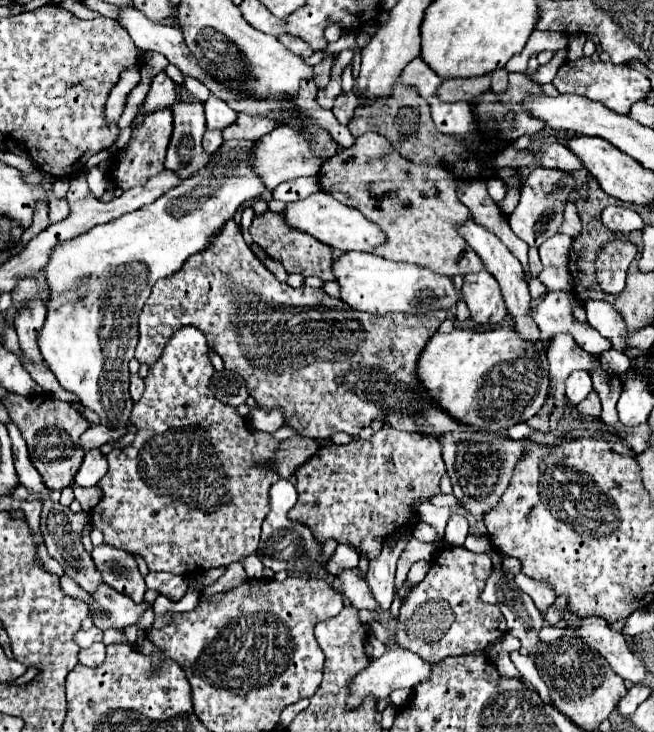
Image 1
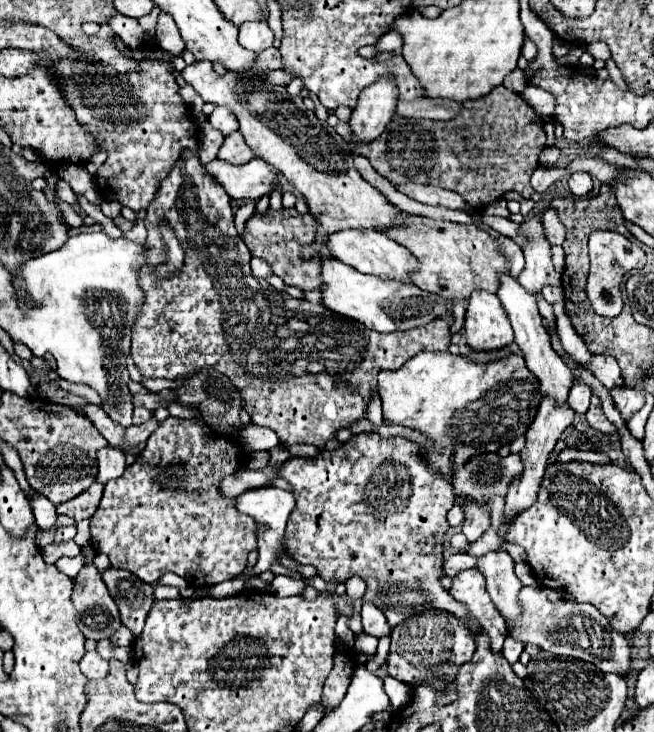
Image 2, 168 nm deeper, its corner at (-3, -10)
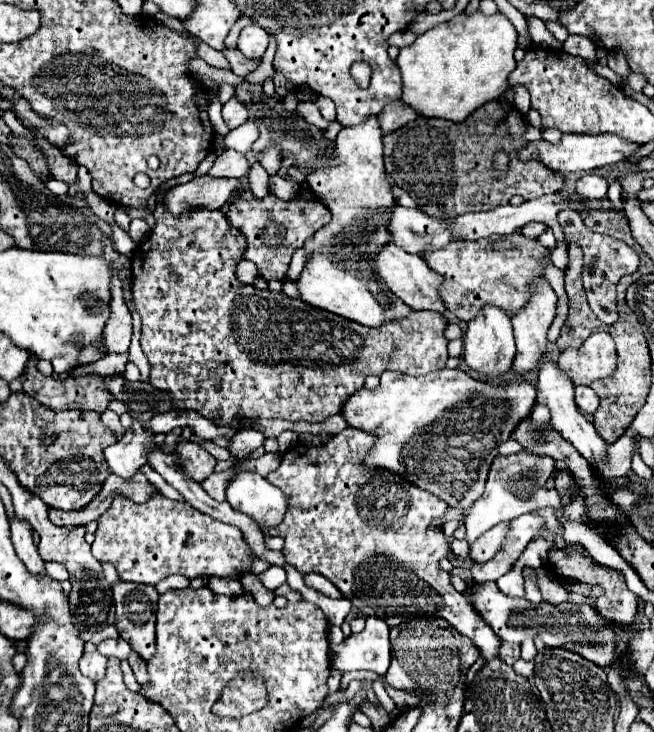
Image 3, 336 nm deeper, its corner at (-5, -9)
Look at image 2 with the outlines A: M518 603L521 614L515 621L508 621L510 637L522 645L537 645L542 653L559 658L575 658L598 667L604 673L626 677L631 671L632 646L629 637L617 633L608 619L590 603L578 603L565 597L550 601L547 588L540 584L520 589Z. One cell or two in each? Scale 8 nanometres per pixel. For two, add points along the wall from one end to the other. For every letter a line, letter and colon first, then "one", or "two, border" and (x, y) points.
A: one

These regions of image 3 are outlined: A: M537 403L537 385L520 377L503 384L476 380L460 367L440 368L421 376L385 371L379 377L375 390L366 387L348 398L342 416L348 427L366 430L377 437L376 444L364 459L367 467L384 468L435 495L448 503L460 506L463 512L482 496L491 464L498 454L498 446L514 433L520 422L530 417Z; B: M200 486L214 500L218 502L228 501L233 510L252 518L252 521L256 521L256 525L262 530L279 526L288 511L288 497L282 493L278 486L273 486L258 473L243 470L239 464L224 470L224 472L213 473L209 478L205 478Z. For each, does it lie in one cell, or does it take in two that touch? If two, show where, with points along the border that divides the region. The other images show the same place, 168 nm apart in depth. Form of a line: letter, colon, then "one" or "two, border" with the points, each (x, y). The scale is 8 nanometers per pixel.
A: one
B: two, border (234, 466), (236, 471), (225, 488), (227, 500)

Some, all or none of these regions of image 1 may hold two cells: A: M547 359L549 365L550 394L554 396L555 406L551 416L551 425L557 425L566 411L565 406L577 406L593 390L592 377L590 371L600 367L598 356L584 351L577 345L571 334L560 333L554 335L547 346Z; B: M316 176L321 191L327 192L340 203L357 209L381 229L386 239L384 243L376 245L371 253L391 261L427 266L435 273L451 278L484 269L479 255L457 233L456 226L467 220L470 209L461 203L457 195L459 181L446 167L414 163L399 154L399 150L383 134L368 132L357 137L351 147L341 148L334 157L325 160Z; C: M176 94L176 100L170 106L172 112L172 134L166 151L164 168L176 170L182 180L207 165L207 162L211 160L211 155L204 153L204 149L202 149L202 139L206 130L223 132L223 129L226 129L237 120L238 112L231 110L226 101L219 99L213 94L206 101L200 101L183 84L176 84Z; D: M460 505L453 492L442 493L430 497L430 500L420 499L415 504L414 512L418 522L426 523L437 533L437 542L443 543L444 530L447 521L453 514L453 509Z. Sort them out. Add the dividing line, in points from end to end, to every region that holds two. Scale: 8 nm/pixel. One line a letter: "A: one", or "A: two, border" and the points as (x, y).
A: two, border (589, 372), (581, 369), (575, 370), (563, 382), (564, 400), (567, 403)
B: one
C: two, border (204, 102), (203, 113), (207, 129)
D: two, border (429, 502), (437, 506), (457, 502)

